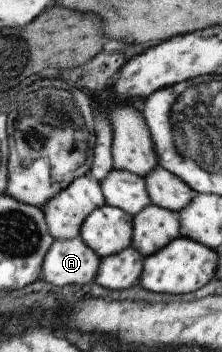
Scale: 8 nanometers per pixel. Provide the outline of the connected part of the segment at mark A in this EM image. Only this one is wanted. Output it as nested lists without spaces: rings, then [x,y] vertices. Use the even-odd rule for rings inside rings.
[[[82,239],[54,240],[42,266],[42,277],[58,287],[84,285],[97,278],[100,257]]]

